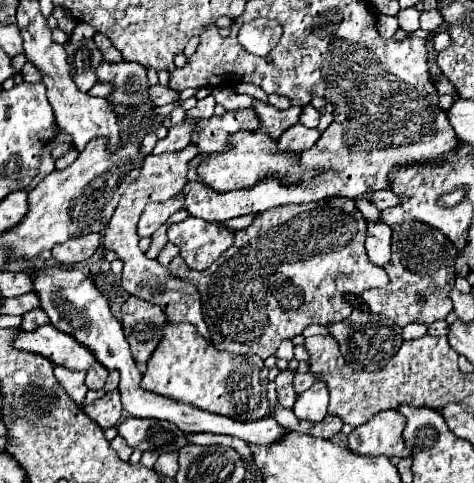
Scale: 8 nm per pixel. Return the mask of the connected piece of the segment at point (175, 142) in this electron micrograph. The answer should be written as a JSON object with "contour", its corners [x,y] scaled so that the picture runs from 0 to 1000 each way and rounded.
{"contour":[[[380,253],[354,269],[354,282],[333,290],[321,319],[346,319],[346,315],[380,315],[401,298],[401,261],[405,253]]]}

